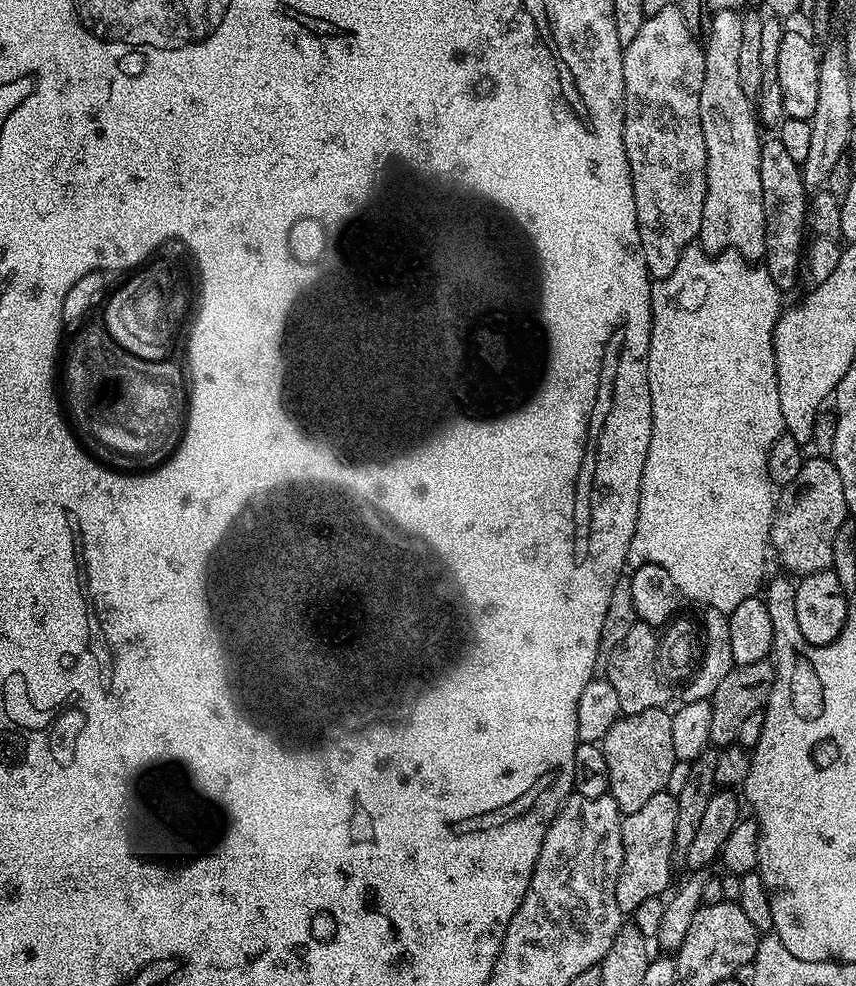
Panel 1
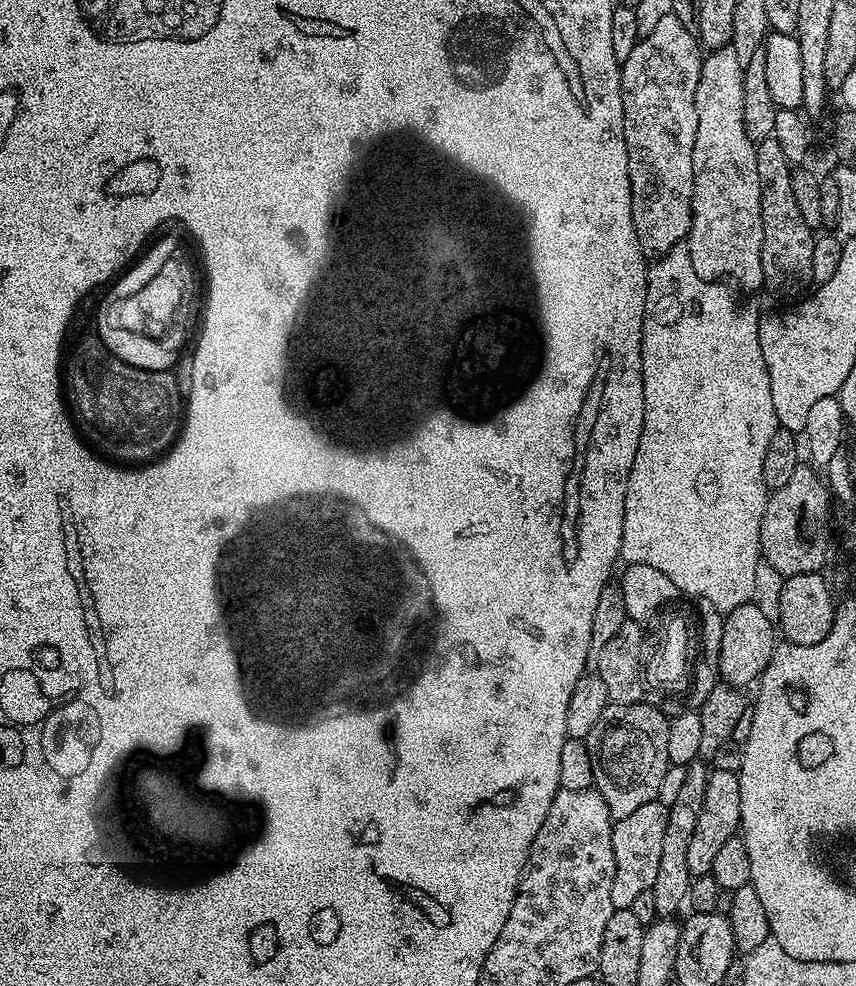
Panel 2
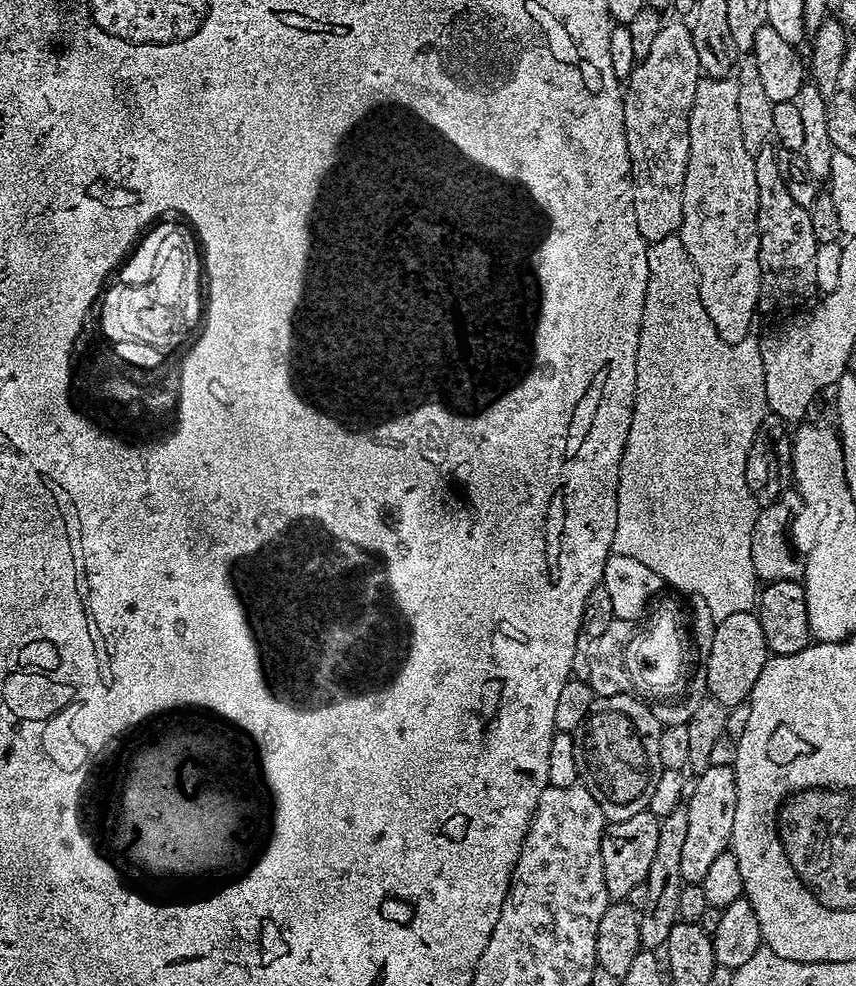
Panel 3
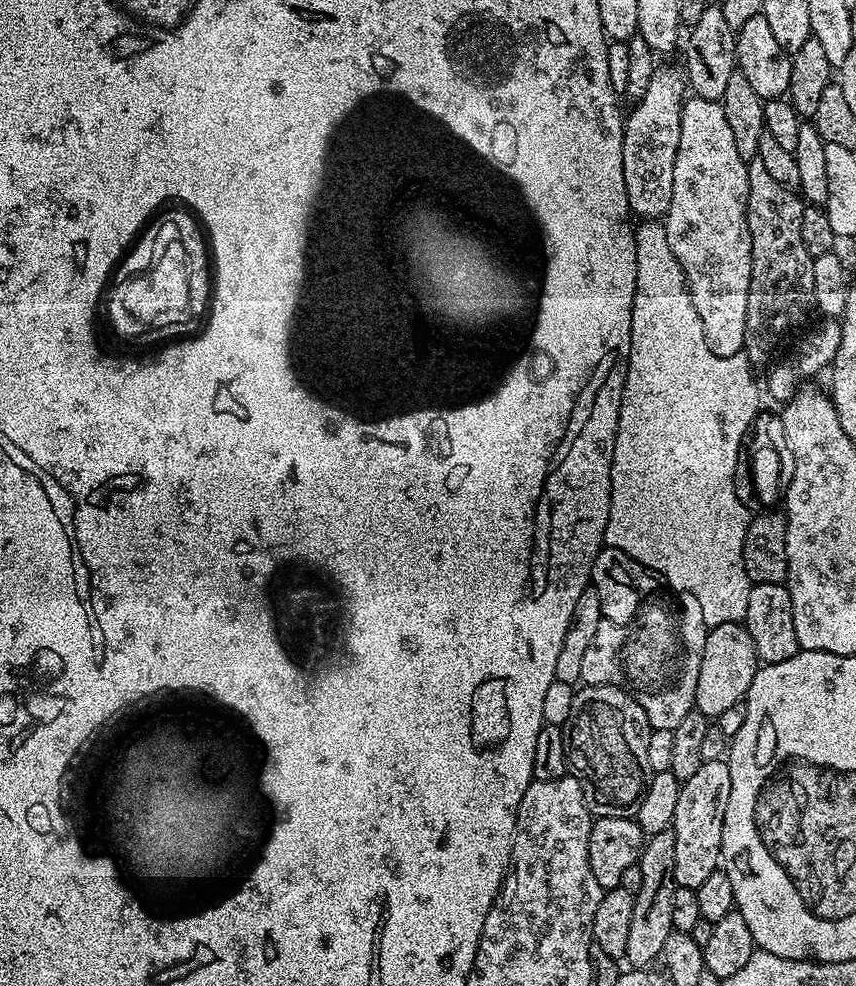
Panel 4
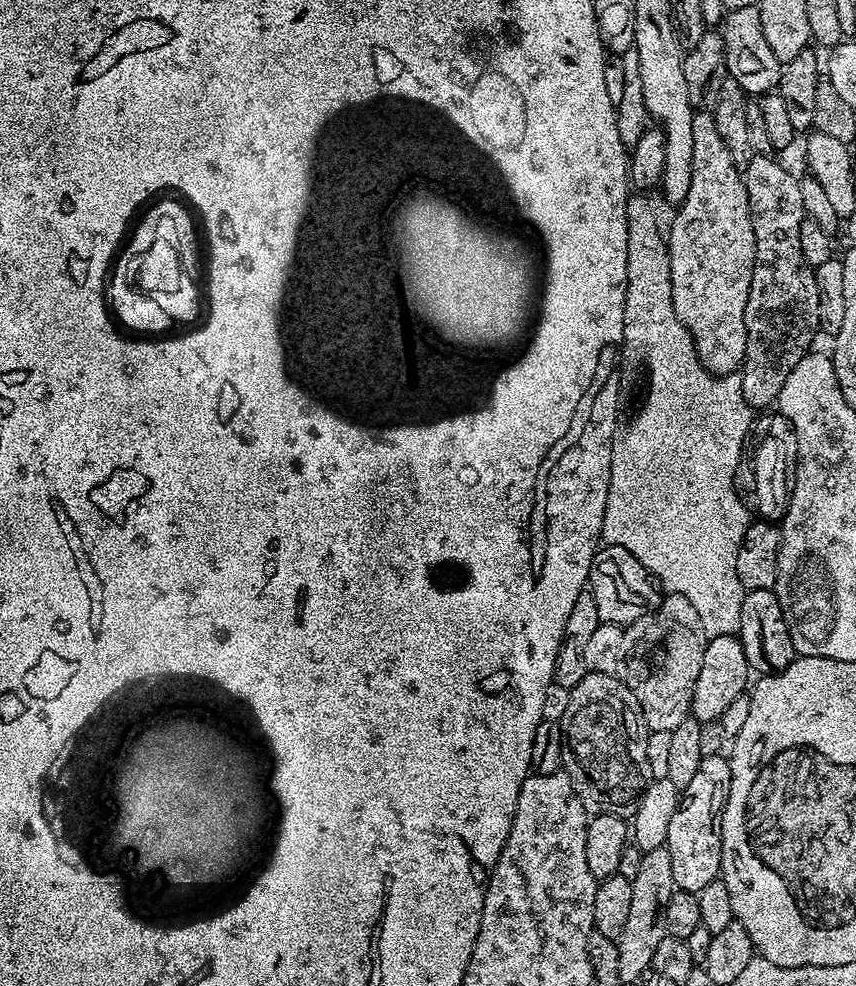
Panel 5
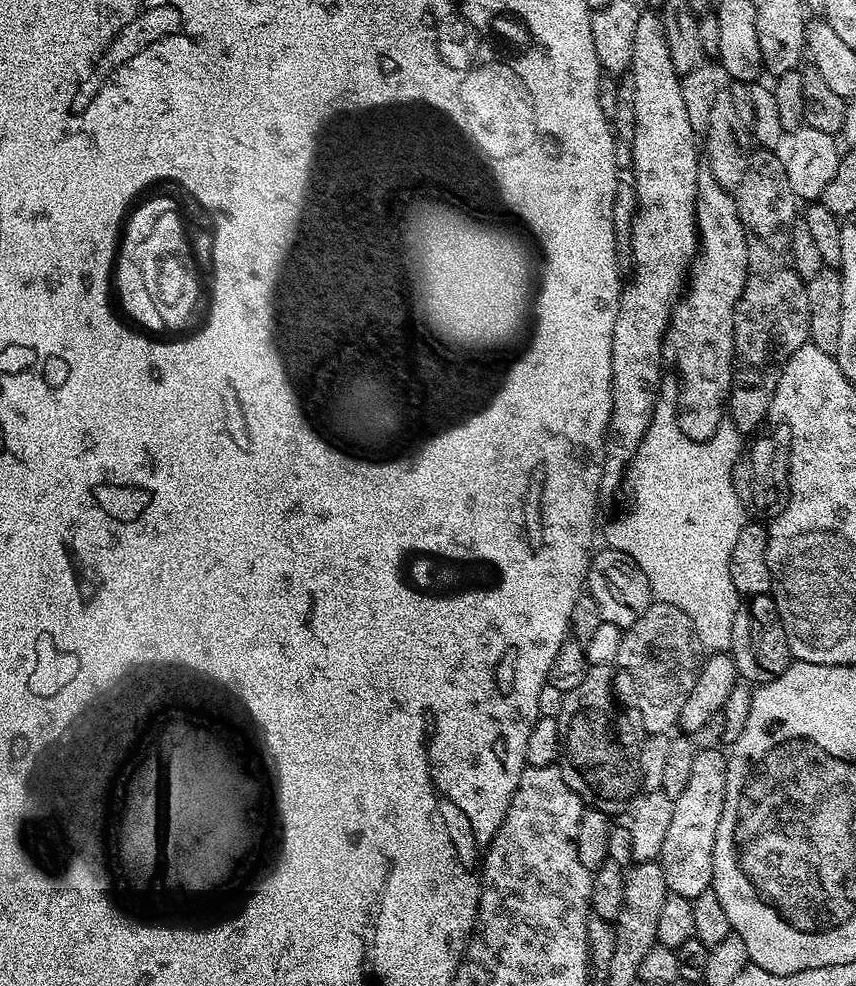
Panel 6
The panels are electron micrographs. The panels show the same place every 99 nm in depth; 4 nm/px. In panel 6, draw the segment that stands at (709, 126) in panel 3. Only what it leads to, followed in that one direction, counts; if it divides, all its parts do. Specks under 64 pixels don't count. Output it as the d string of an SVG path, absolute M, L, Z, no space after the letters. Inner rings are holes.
M701 170L698 174L698 186L696 187L696 232L700 236L700 246L696 250L696 257L692 260L692 266L683 289L680 301L676 303L676 309L672 312L672 320L668 323L667 343L670 345L670 352L676 355L676 368L680 371L678 379L678 399L676 401L676 413L678 414L678 426L692 440L708 440L712 433L718 430L720 424L726 420L726 401L728 391L732 388L732 366L736 359L734 350L734 306L738 298L742 298L742 290L746 286L746 274L748 273L748 247L746 246L746 234L742 230L742 222L738 218L738 206L736 197L729 189L724 188L717 182L711 171Z

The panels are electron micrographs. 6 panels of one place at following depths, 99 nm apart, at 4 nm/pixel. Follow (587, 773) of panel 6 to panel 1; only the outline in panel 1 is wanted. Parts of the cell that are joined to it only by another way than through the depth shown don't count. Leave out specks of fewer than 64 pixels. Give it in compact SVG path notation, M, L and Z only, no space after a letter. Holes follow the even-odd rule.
M664 708L642 710L642 714L621 715L604 735L602 747L608 771L608 790L618 802L621 813L641 808L654 794L665 791L677 758L674 741L670 739L672 712Z

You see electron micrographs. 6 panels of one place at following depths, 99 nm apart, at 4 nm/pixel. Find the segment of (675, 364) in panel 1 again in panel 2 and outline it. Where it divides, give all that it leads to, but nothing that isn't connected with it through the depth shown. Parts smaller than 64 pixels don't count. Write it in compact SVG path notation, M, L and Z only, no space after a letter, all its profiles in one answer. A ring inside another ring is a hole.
M687 243L675 244L664 256L651 261L646 286L644 325L640 339L640 373L644 379L644 429L628 479L620 547L620 560L625 565L641 564L654 566L654 570L662 570L662 574L666 574L666 578L674 582L677 593L685 597L704 598L721 614L730 613L755 597L752 595L756 592L756 571L762 568L760 555L762 514L766 510L766 502L770 495L770 489L762 478L762 462L766 460L766 450L770 450L770 442L778 435L774 398L770 398L770 374L766 374L766 362L762 358L762 346L758 342L761 317L754 309L743 308L731 290L733 291L727 283L703 280L696 273L690 262Z

